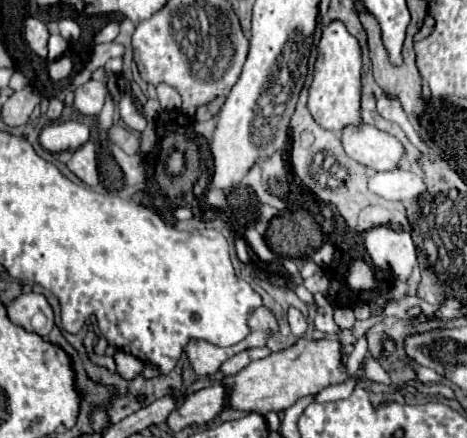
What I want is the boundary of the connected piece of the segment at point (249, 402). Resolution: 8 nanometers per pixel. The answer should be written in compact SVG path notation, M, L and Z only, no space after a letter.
M297 339L289 349L271 353L265 359L251 361L237 375L223 377L221 383L229 387L229 407L247 413L285 411L301 397L315 395L329 385L339 385L349 379L349 371L343 365L343 345L337 339Z

